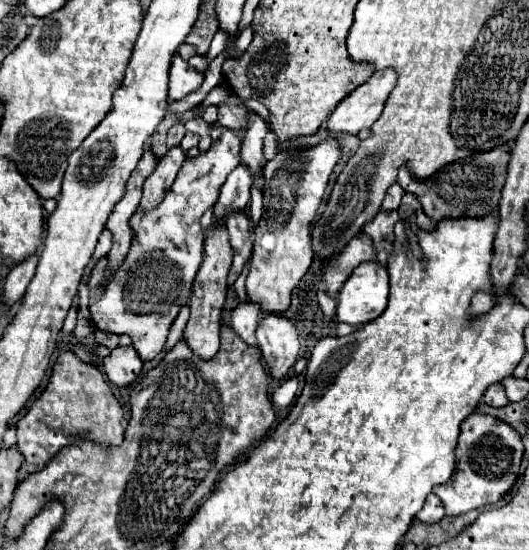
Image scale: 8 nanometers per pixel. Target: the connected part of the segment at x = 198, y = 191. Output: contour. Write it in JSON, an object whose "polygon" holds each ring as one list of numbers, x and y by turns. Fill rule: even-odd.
{"polygon":[[223,129,221,139,217,143,213,143,207,153,203,153,203,155,199,155,195,159,185,159,173,187,165,193,165,199,157,205,157,209,153,209,147,215,141,213,141,209,137,209,137,213,133,215,133,219,131,219,131,227,133,227,131,251,127,255,125,263,117,269,113,281,105,287,103,295,99,293,99,285,101,285,103,275,105,275,107,257,99,259,99,263,91,271,91,279,89,279,91,307,89,309,91,309,93,325,99,331,105,331,105,333,129,335,133,339,133,347,137,349,137,353,139,353,139,357,143,361,151,361,161,353,173,319,177,317,179,309,189,303,191,285,193,285,197,269,201,267,201,261,203,261,205,231,203,231,199,219,207,209,211,209,217,203,219,189,225,183,225,177,239,165,239,151,241,151,241,139,239,139,237,131]]}

